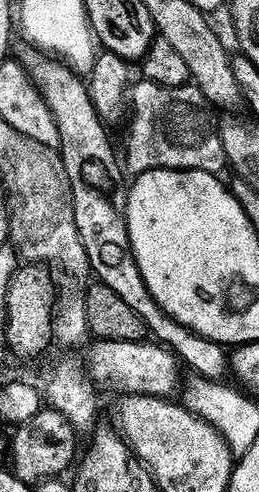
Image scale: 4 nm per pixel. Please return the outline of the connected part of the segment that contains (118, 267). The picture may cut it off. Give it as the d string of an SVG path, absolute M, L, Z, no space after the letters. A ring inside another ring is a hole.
M26 50L20 56L20 63L26 69L26 73L34 79L34 85L40 90L44 102L48 102L48 110L52 110L52 118L56 118L56 130L58 131L58 152L62 158L64 174L68 174L68 182L72 190L72 206L76 214L76 234L80 234L80 242L84 246L84 254L90 263L90 270L95 281L108 286L144 322L147 333L157 343L165 345L177 357L183 365L190 367L189 371L195 376L202 376L205 380L221 381L228 372L228 352L223 345L215 340L209 340L184 327L180 322L173 320L163 308L152 298L144 278L140 274L140 266L134 257L132 242L126 225L126 213L120 207L120 200L114 197L114 152L110 149L110 140L106 137L107 127L96 114L90 101L89 87L84 83L79 73L66 67L61 60L51 58L45 52Z

